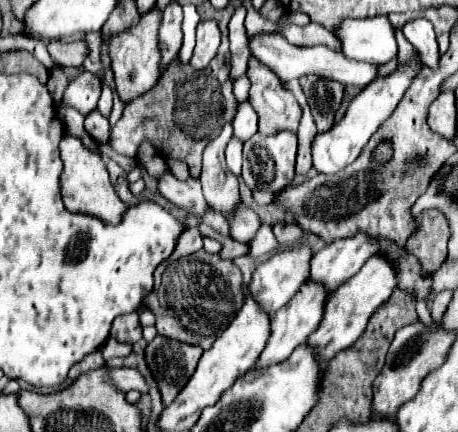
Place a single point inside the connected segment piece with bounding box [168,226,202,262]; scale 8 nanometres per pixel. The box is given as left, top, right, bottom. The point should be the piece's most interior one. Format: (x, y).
(191, 241)

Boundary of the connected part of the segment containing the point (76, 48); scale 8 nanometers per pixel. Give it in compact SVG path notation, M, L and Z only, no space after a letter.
M84 40L80 42L52 42L48 44L48 52L52 60L60 66L82 66L84 58L90 54L88 44Z

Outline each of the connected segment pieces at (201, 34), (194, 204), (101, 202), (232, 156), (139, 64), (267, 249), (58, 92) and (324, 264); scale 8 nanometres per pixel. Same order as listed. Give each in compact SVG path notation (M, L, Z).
M202 20L196 26L196 48L190 58L190 66L196 70L204 70L216 56L218 46L220 46L218 24L214 20Z
M166 172L158 178L158 190L166 200L170 200L172 204L176 204L188 212L204 214L208 208L204 196L202 196L200 180L194 180L194 178L178 180L174 174Z
M66 134L64 140L60 142L60 160L64 164L64 172L60 176L60 194L62 194L64 206L70 212L86 212L104 222L116 224L128 206L124 206L124 202L120 202L120 198L116 196L108 180L108 170L98 150L90 150L82 144L80 138Z
M234 136L230 138L228 146L226 146L226 164L228 170L236 176L240 176L240 168L242 168L242 142L236 140Z
M158 8L140 14L140 22L134 24L132 28L110 36L106 40L108 44L108 56L110 56L110 66L116 78L116 88L118 88L118 96L124 102L130 102L142 94L146 94L158 80L160 76L160 50L158 50L158 28L162 22L162 12Z
M262 224L258 228L258 232L254 234L254 238L248 242L248 256L258 258L258 256L264 256L264 254L270 254L276 246L278 246L278 242L272 234L272 226Z
M60 68L60 70L54 70L50 80L48 80L48 90L52 94L54 100L60 100L66 86L68 86L68 80L72 76L78 76L80 72L84 72L84 68Z
M358 232L352 238L340 238L314 254L310 280L320 280L328 290L334 290L352 278L376 252L378 242L366 232Z

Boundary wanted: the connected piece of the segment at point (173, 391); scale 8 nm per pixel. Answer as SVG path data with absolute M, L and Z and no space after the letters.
M156 336L148 344L146 362L158 382L162 402L166 406L172 404L184 384L192 378L202 352L204 350L200 346L180 344L164 336Z

